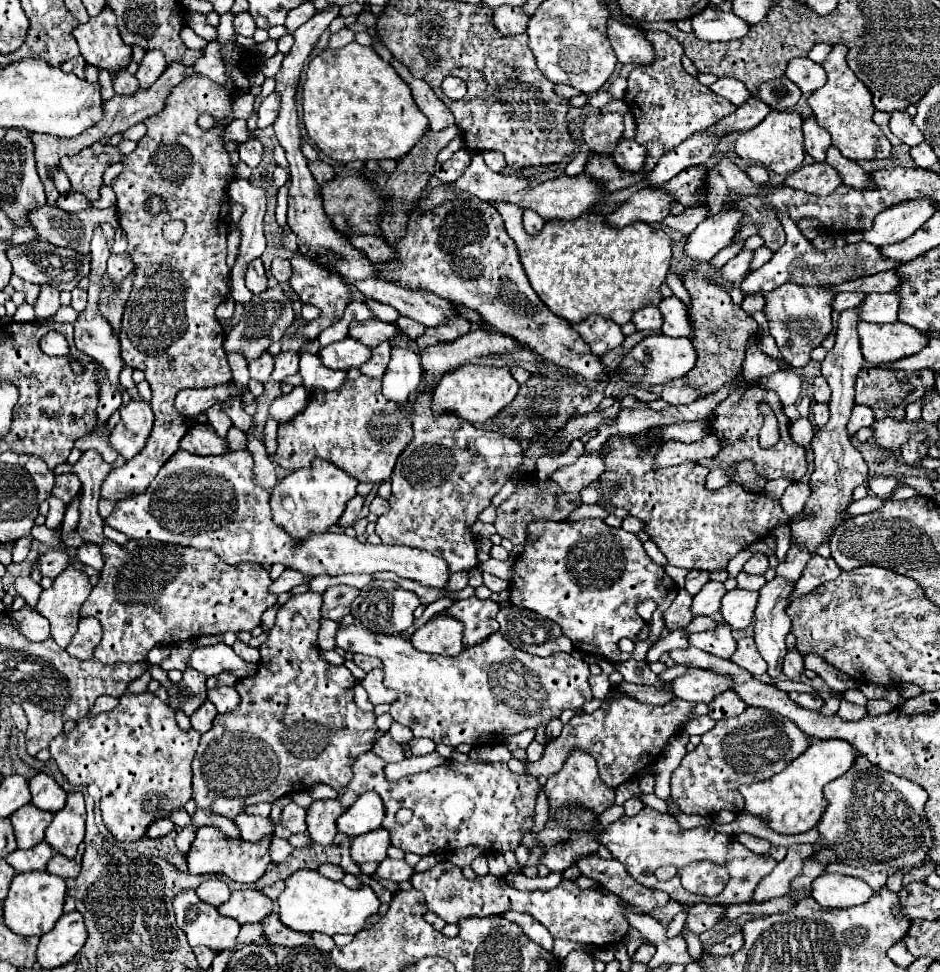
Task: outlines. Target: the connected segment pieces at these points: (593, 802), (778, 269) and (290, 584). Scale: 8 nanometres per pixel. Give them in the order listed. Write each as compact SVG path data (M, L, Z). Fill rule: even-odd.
M575 749L573 753L567 755L563 769L547 779L545 793L547 793L547 799L553 807L553 811L565 809L567 805L587 805L587 809L591 809L599 815L607 809L607 805L613 805L613 801L615 801L615 791L599 779L595 759L583 749Z
M779 213L777 219L787 233L787 243L779 251L775 251L775 255L769 263L765 263L761 269L757 269L757 271L753 271L745 277L745 281L741 283L741 291L745 295L747 293L767 293L771 289L777 289L783 283L819 285L819 287L839 285L839 283L853 281L853 279L859 279L859 277L867 277L867 275L875 275L875 273L881 273L881 271L897 269L901 265L901 261L893 261L893 259L883 257L879 247L869 245L865 241L859 241L859 243L853 243L853 245L843 245L843 247L833 247L829 251L817 251L801 235L795 221L791 221L791 217L787 213Z
M285 569L285 571L281 573L281 577L271 583L271 593L279 595L279 593L283 593L283 591L291 591L295 585L309 583L309 579L311 580L311 578L312 576L303 575L303 573L299 573L299 571L295 571L295 569Z

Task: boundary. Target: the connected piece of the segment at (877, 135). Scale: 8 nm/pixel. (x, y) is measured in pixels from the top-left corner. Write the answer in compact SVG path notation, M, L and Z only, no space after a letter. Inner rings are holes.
M839 43L831 47L827 59L821 63L821 67L827 73L827 83L809 97L809 107L813 111L813 117L819 127L829 131L831 145L835 145L843 157L853 161L887 159L891 157L891 143L881 133L881 129L871 121L875 113L875 107L871 105L871 93L855 77L855 73L851 73L851 69L847 67L845 55L847 55L847 47Z

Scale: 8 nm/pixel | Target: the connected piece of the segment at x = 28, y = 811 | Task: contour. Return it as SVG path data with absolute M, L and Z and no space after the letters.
M29 803L21 809L17 809L9 819L13 823L19 849L31 849L43 841L45 829L53 821L53 813L41 811Z

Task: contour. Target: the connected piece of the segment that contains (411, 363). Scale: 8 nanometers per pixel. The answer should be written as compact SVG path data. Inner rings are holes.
M393 347L391 361L383 375L383 395L395 403L407 403L423 377L421 357L409 349Z

